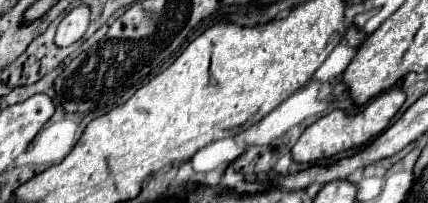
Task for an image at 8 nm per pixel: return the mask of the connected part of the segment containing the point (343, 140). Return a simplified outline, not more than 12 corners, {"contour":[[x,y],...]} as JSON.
{"contour":[[401,89],[377,95],[361,113],[331,111],[291,149],[313,165],[379,137],[405,101]]}

